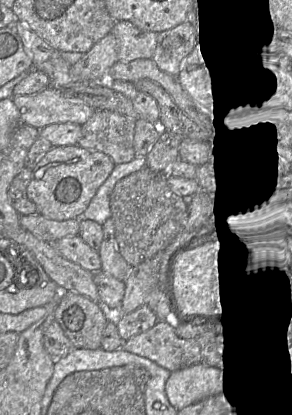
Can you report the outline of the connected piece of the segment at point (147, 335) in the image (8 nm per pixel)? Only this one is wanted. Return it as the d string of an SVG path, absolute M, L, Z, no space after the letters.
M164 320L124 341L122 349L148 358L170 372L201 362L198 342L180 338L175 328Z

